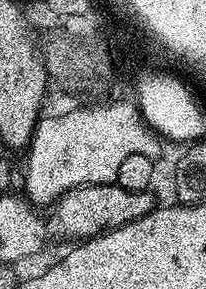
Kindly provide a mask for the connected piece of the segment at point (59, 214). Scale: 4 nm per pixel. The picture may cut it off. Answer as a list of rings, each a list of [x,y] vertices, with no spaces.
[[[117,182],[102,185],[84,185],[72,189],[54,201],[50,216],[50,228],[58,236],[67,236],[70,242],[81,242],[92,236],[116,230],[120,226],[128,226],[128,222],[136,222],[136,218],[144,218],[144,214],[153,212],[156,207],[155,196],[151,191],[137,192],[124,190]]]

